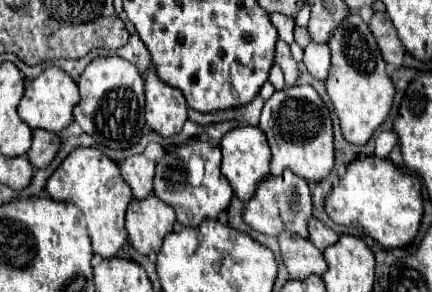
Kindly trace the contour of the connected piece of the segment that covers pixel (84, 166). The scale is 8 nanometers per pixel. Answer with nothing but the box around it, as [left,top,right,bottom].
[45,147,133,259]

